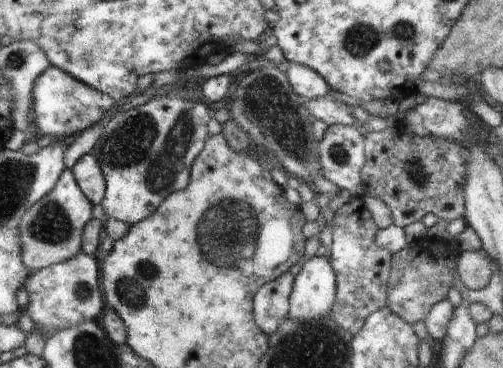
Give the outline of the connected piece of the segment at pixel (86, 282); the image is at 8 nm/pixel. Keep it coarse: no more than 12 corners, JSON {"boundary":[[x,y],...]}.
{"boundary":[[100,262],[31,272],[23,312],[45,336],[99,321]]}

